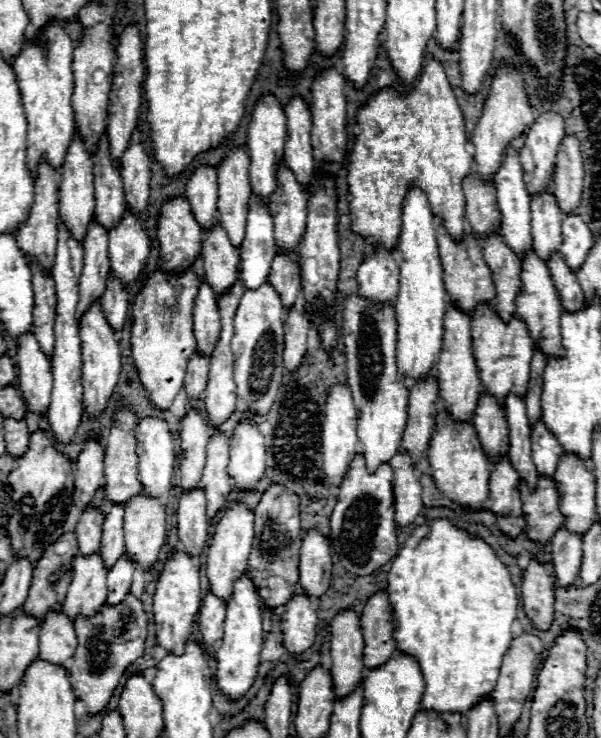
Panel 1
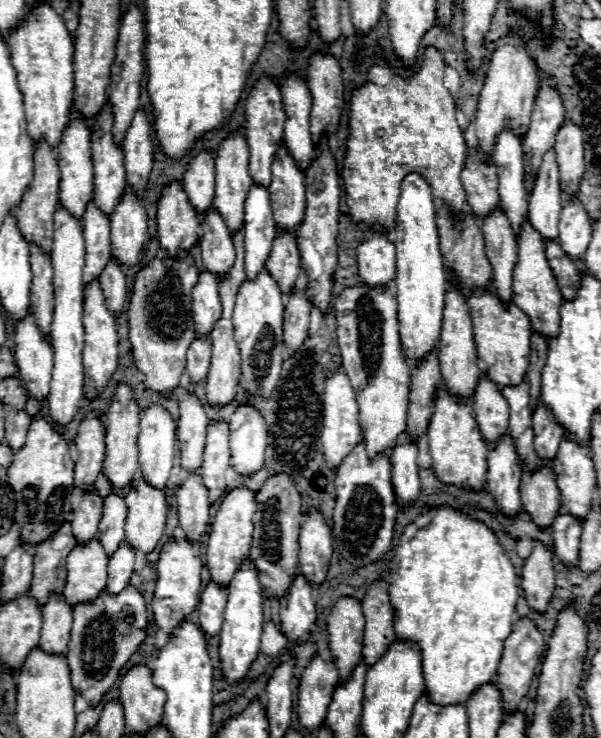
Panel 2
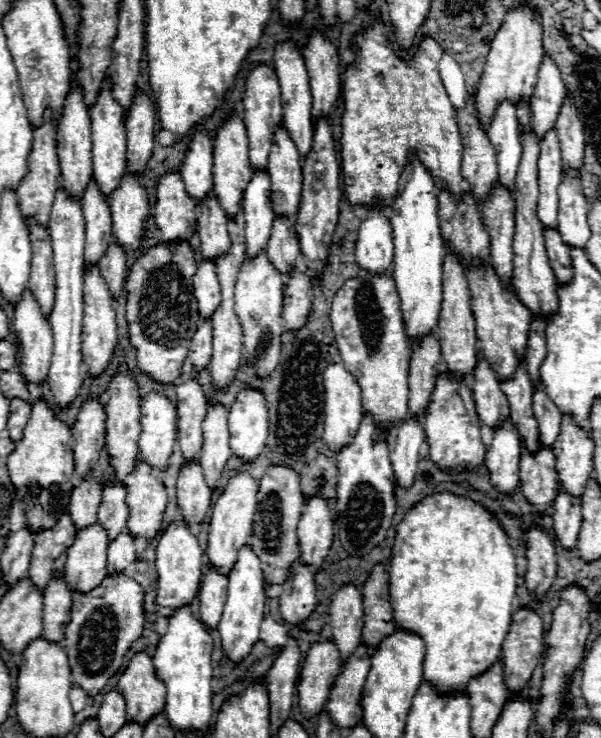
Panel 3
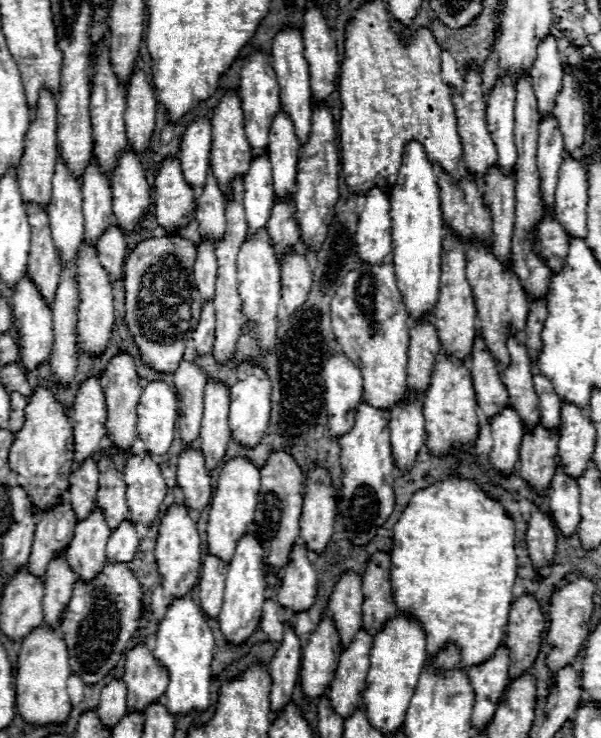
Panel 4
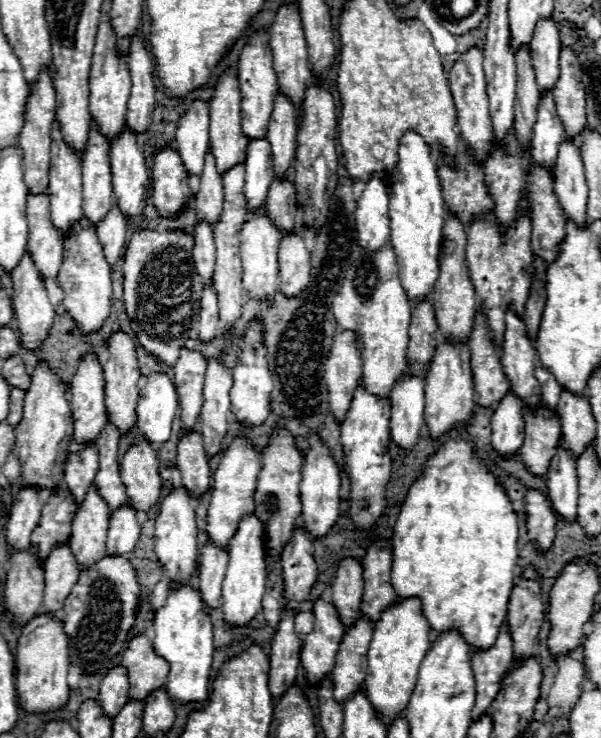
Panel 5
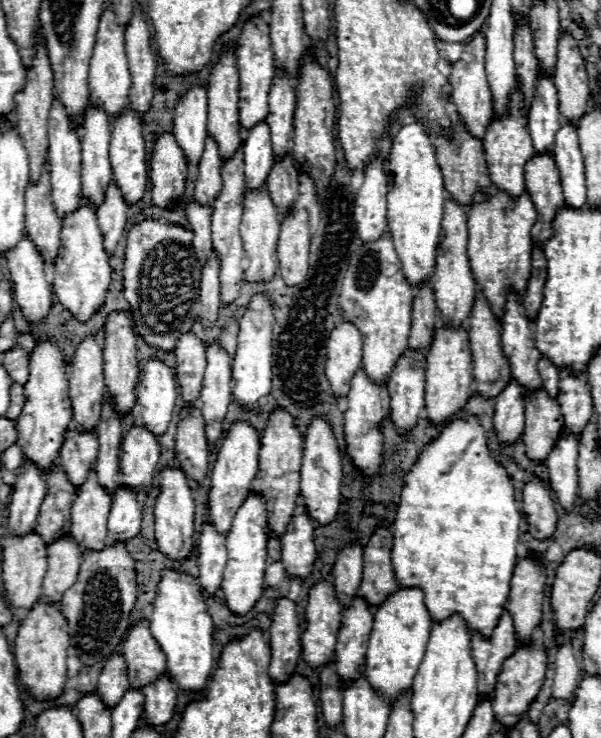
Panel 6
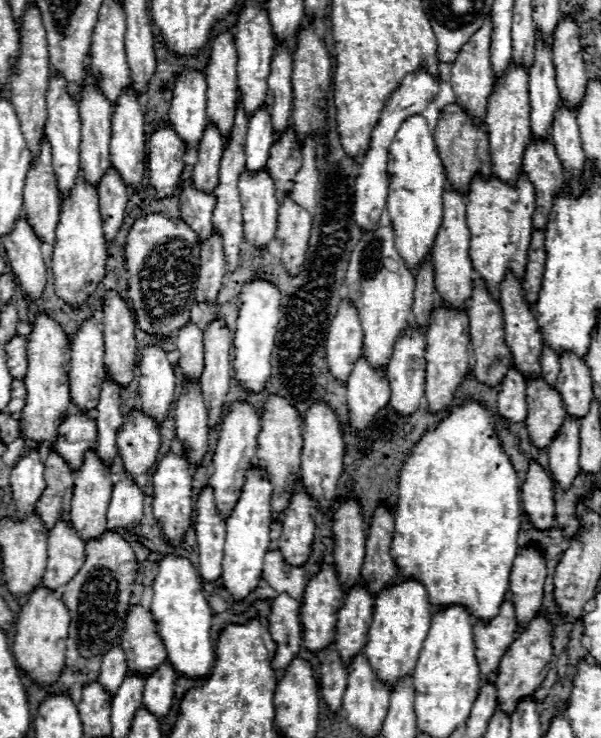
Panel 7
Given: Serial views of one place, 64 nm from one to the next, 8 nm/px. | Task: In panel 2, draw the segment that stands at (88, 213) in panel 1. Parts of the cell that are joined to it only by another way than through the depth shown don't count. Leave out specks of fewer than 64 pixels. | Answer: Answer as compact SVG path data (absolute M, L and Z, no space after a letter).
M72 110L70 116L70 124L64 132L62 144L58 146L58 168L60 168L60 204L78 220L82 220L88 202L92 200L93 188L93 164L92 156L90 156L90 132L84 124L84 120L80 118L80 114L76 110Z

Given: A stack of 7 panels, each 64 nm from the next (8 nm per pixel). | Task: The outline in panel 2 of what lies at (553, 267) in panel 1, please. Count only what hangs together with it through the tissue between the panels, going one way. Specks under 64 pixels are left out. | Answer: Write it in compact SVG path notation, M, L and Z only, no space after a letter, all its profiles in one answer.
M546 242L546 258L552 274L558 280L558 288L564 300L574 300L578 292L578 266L572 262L558 242Z

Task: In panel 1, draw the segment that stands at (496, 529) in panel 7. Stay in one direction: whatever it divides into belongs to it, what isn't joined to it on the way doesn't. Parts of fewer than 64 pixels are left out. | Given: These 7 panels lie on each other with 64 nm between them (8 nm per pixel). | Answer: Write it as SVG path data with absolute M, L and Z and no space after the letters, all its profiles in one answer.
M444 518L438 520L428 520L424 526L418 526L410 538L406 540L406 544L400 548L400 552L396 554L396 558L392 560L392 568L388 572L388 602L394 610L394 640L396 640L396 648L398 652L410 654L416 658L422 676L426 680L426 692L422 696L422 708L424 710L436 710L440 712L444 718L448 718L452 712L460 712L466 714L472 706L476 706L478 702L484 700L484 696L490 696L494 692L496 686L496 678L500 674L500 666L502 666L502 658L510 648L512 642L512 622L516 618L516 608L518 608L518 594L516 594L516 586L510 580L510 572L506 570L506 566L496 558L496 554L490 550L488 544L484 544L482 540L474 540L468 534L464 534L462 530L458 530L454 524L450 524Z

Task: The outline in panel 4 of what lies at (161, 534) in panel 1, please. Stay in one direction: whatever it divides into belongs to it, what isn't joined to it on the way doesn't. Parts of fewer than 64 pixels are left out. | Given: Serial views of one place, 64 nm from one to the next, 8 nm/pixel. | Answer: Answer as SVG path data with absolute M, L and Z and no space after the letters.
M132 454L124 466L124 482L128 486L126 500L130 508L130 520L138 526L150 526L164 502L166 484L158 464L150 454Z

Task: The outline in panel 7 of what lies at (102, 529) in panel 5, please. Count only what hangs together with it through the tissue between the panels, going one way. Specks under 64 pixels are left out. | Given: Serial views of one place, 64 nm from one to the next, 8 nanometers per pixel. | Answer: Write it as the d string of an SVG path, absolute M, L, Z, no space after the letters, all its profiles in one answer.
M88 452L84 458L84 466L74 474L74 494L72 494L72 504L70 504L70 522L76 530L76 534L88 542L92 538L100 538L106 532L106 512L110 504L110 494L112 494L112 482L110 482L110 472L102 466L100 458L96 452Z

